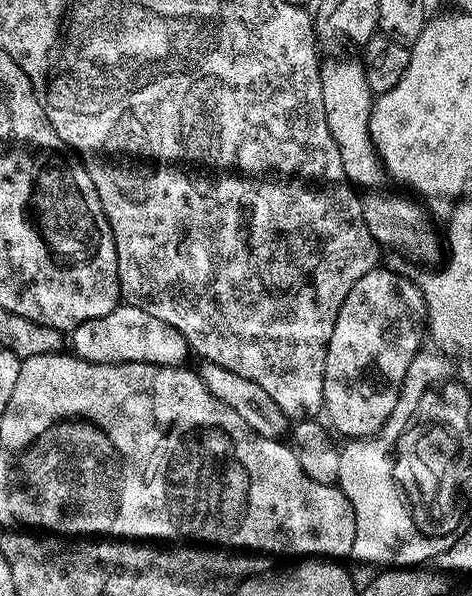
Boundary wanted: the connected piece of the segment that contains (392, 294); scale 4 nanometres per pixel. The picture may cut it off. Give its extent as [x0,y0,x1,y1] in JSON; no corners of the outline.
[323,266,424,438]

